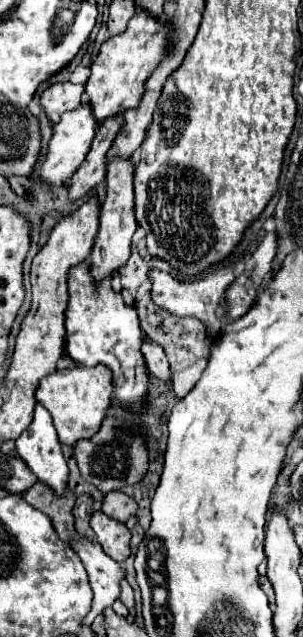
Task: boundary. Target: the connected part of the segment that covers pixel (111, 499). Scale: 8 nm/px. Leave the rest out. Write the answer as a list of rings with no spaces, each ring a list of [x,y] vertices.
[[[116,490],[116,492],[110,492],[110,494],[104,496],[102,512],[108,514],[110,518],[114,518],[114,520],[126,524],[130,516],[136,516],[138,504],[136,504],[134,498],[130,498],[130,496],[126,496],[124,492]]]

